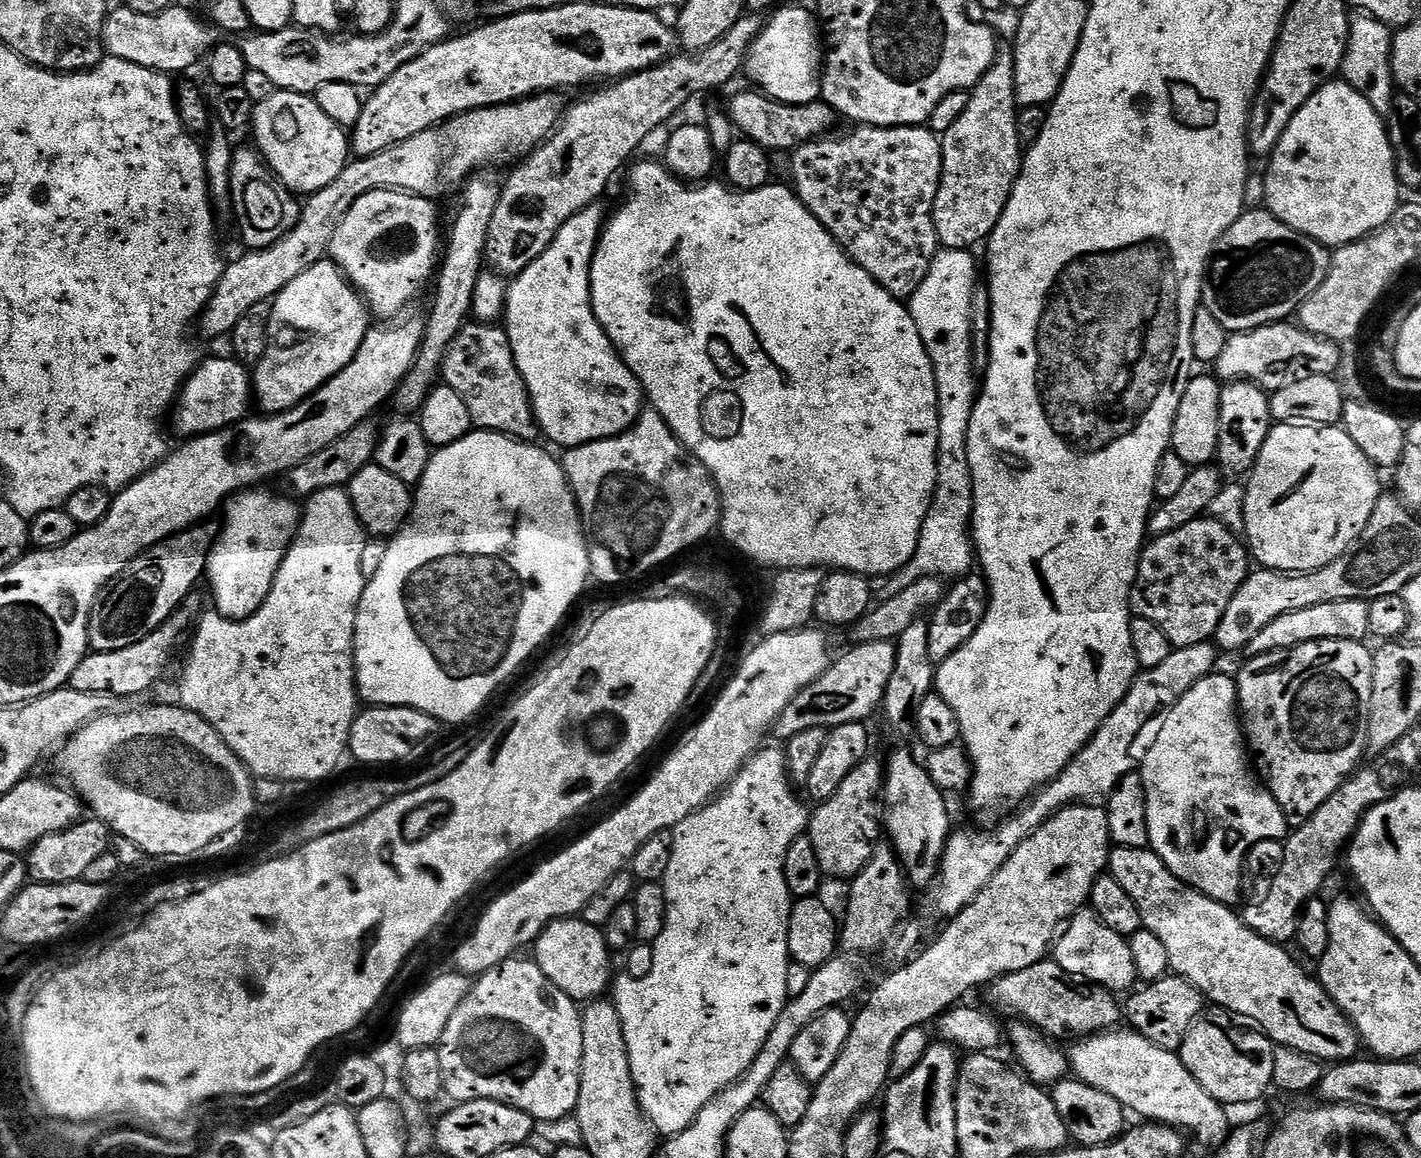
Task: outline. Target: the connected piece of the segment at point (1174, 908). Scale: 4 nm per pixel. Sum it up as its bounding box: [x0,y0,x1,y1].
[1107,847,1362,1062]

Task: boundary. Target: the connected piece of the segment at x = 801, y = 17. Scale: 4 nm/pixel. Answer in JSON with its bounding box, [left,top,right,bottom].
[746,8,822,104]

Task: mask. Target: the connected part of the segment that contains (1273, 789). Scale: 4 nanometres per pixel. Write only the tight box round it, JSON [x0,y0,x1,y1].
[1235,640,1374,825]

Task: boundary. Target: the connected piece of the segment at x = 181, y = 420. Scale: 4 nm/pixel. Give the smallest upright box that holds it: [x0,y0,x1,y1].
[170,356,254,437]

